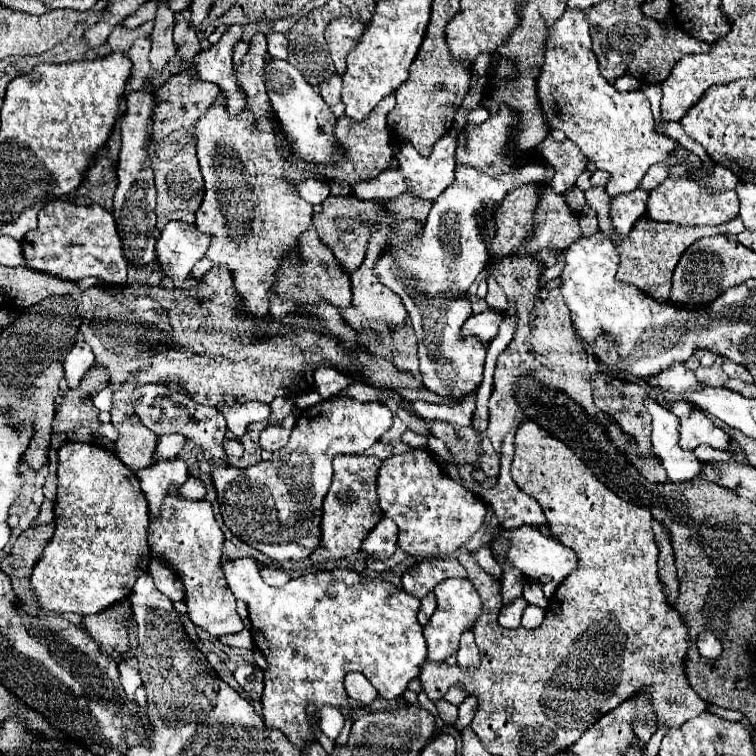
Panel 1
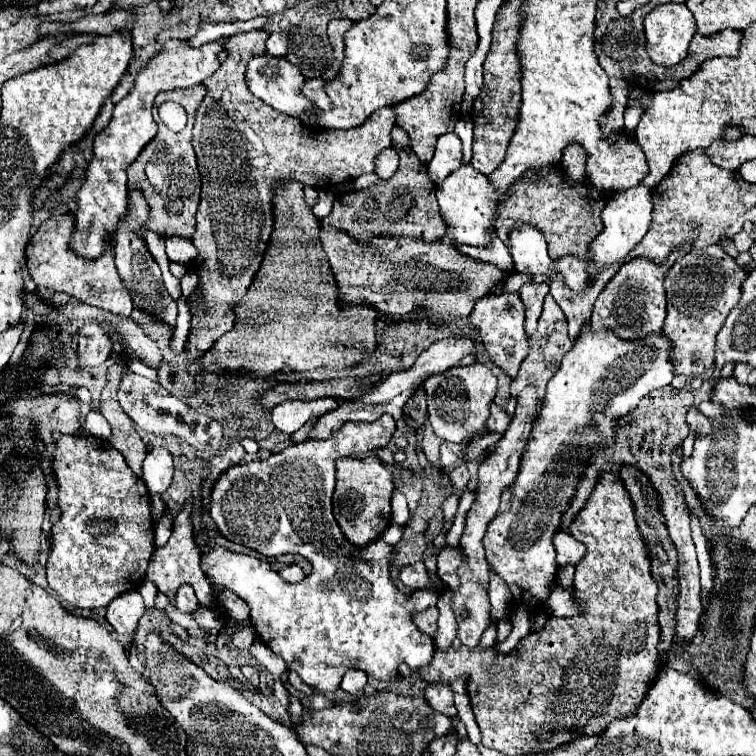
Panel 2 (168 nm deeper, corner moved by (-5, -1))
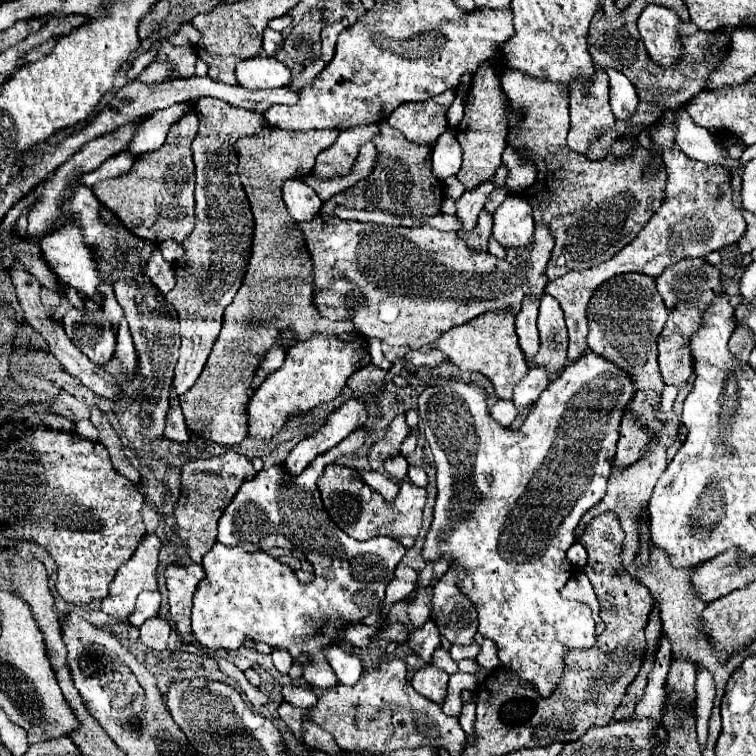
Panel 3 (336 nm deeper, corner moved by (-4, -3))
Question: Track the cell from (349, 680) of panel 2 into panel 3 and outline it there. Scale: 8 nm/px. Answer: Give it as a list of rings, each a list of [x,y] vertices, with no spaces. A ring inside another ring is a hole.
[[[330,648],[328,654],[326,654],[330,666],[334,668],[340,684],[346,684],[346,686],[354,686],[360,676],[362,676],[362,664],[360,664],[360,658],[358,656],[352,656],[352,654],[346,654],[342,652],[340,648]]]

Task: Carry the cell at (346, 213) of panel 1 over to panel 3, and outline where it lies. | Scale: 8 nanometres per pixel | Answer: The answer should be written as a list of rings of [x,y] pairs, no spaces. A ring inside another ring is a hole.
[[[386,122],[380,124],[380,132],[372,140],[378,150],[378,162],[374,168],[374,174],[360,180],[352,188],[346,188],[344,192],[332,196],[322,212],[328,216],[334,216],[336,206],[344,208],[360,208],[360,210],[384,210],[398,218],[414,216],[418,220],[440,214],[440,206],[444,200],[444,184],[432,176],[432,160],[430,160],[430,148],[418,146],[410,140],[406,140],[398,130],[388,126]]]

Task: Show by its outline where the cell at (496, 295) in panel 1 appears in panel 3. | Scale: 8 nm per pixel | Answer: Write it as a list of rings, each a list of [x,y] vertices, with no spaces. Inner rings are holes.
[[[486,312],[462,326],[450,328],[434,346],[442,350],[458,368],[482,372],[486,378],[490,378],[498,398],[512,400],[516,384],[522,380],[526,370],[530,370],[530,362],[526,360],[526,356],[522,356],[522,350],[518,348],[514,320],[514,312]]]

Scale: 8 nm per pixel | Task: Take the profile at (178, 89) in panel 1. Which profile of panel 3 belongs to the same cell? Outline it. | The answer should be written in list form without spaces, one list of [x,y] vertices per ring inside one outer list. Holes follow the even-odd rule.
[[[186,104],[184,116],[170,128],[160,150],[142,154],[134,160],[130,172],[108,178],[92,186],[96,198],[114,208],[122,224],[142,240],[154,244],[164,240],[182,242],[194,228],[194,162],[190,144],[198,130],[198,118],[192,104]]]

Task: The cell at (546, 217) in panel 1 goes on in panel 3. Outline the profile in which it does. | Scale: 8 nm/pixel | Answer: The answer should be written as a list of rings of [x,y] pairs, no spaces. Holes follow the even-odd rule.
[[[504,70],[502,90],[508,96],[512,108],[520,112],[520,120],[512,126],[508,140],[522,154],[522,160],[538,168],[538,176],[534,184],[526,188],[526,192],[520,192],[518,196],[528,200],[534,212],[534,220],[540,224],[546,224],[554,236],[554,248],[548,260],[548,278],[554,280],[570,270],[586,270],[596,264],[602,264],[604,260],[610,260],[618,250],[622,250],[626,244],[630,244],[630,240],[634,240],[638,230],[642,230],[644,224],[650,220],[650,216],[658,210],[664,198],[666,174],[660,174],[654,178],[642,176],[642,170],[646,162],[650,160],[650,154],[646,152],[644,146],[640,146],[636,136],[620,138],[620,142],[628,144],[632,150],[624,158],[616,158],[614,154],[610,154],[604,160],[594,162],[594,160],[588,160],[584,154],[576,154],[574,150],[566,148],[566,136],[568,136],[568,126],[570,126],[568,94],[558,84],[522,76],[522,72],[518,70]]]

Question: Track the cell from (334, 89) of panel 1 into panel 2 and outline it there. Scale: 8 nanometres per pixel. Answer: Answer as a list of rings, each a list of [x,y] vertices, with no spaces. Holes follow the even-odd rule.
[[[315,78],[315,80],[305,80],[305,84],[303,84],[303,88],[301,88],[301,94],[311,102],[311,104],[315,104],[317,108],[327,108],[327,106],[331,106],[331,100],[327,98],[327,94],[323,94],[323,86],[325,86],[325,82],[321,80],[321,78]]]

